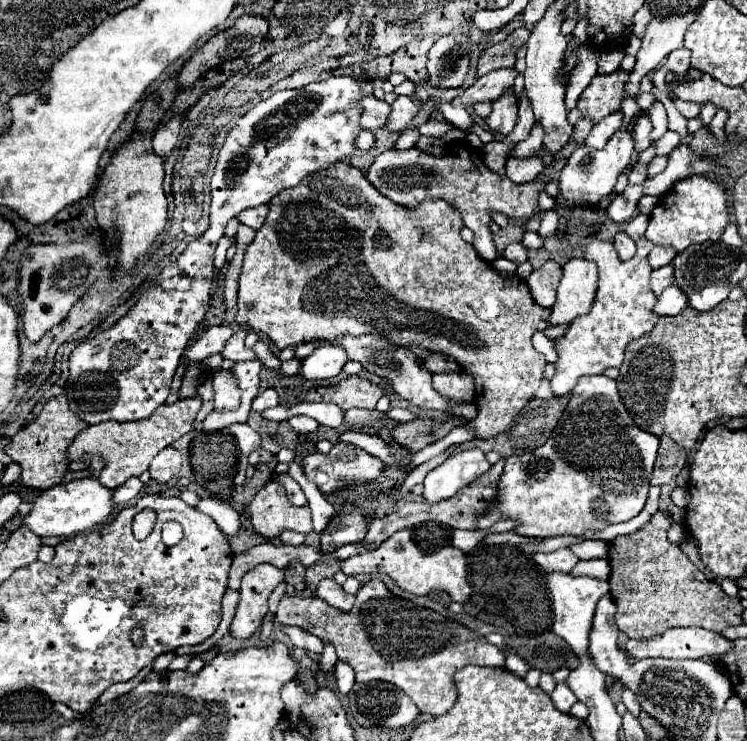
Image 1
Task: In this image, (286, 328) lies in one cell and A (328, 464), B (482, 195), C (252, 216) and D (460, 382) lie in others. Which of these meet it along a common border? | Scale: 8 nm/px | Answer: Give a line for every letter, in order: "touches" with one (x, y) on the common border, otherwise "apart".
A: apart
B: touches (417, 204)
C: touches (265, 218)
D: touches (473, 381)

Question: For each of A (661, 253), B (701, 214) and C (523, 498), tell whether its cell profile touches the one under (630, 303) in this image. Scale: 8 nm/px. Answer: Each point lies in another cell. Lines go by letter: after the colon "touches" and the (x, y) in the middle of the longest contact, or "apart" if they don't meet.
A: touches (648, 258)
B: touches (644, 233)
C: touches (583, 376)

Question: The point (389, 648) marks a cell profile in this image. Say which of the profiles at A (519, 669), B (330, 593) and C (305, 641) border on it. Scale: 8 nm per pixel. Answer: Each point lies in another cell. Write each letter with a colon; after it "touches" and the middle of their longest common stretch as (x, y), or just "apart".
A: touches (505, 658)
B: touches (336, 607)
C: touches (305, 631)

